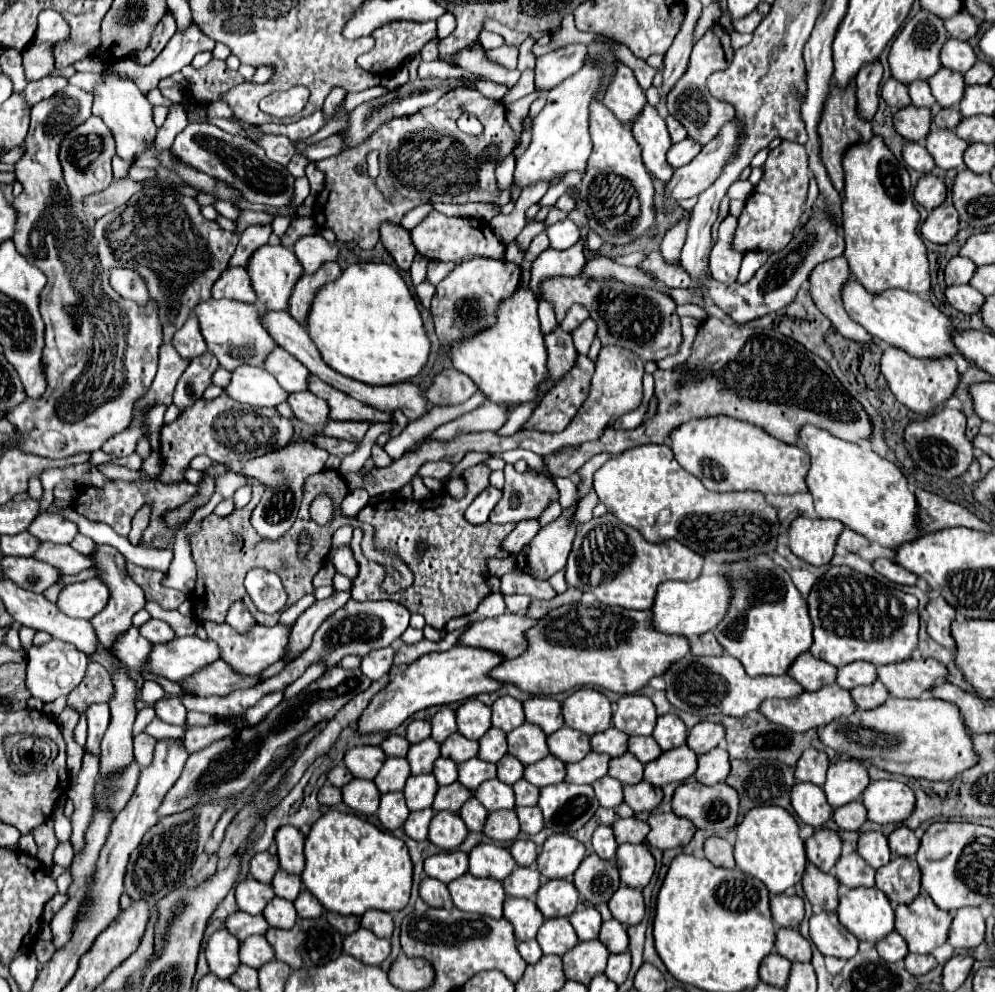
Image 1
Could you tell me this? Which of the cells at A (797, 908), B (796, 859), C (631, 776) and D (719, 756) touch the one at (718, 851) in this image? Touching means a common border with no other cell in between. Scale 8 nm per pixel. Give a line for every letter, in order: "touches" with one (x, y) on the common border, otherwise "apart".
A: apart
B: touches (733, 854)
C: apart
D: apart

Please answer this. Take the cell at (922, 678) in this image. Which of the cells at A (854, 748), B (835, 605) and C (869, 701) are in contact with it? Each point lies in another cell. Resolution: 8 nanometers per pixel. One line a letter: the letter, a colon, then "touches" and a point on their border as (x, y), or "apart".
A: touches (908, 698)
B: touches (896, 661)
C: touches (884, 686)

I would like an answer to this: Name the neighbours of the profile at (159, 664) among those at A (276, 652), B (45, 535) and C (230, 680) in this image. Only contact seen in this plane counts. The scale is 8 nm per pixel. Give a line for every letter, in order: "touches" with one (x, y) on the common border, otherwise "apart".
A: touches (217, 645)
B: apart
C: touches (199, 670)

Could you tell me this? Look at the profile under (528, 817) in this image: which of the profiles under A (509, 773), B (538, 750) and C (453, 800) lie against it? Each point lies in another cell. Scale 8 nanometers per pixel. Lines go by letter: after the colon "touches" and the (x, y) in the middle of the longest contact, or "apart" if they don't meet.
A: apart
B: apart
C: apart

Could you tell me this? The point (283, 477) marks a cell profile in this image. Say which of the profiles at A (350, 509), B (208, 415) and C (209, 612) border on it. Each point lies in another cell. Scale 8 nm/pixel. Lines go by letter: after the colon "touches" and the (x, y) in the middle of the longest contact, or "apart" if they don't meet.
A: apart
B: touches (269, 452)
C: touches (296, 515)

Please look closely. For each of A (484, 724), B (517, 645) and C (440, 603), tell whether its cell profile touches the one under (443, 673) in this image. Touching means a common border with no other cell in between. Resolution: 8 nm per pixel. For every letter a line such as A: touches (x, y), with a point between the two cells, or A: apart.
A: touches (469, 698)
B: touches (481, 649)
C: apart

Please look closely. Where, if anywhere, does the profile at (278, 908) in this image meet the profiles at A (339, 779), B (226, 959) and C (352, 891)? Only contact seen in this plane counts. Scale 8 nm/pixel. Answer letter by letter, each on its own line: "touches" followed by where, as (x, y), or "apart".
A: apart
B: apart
C: apart

